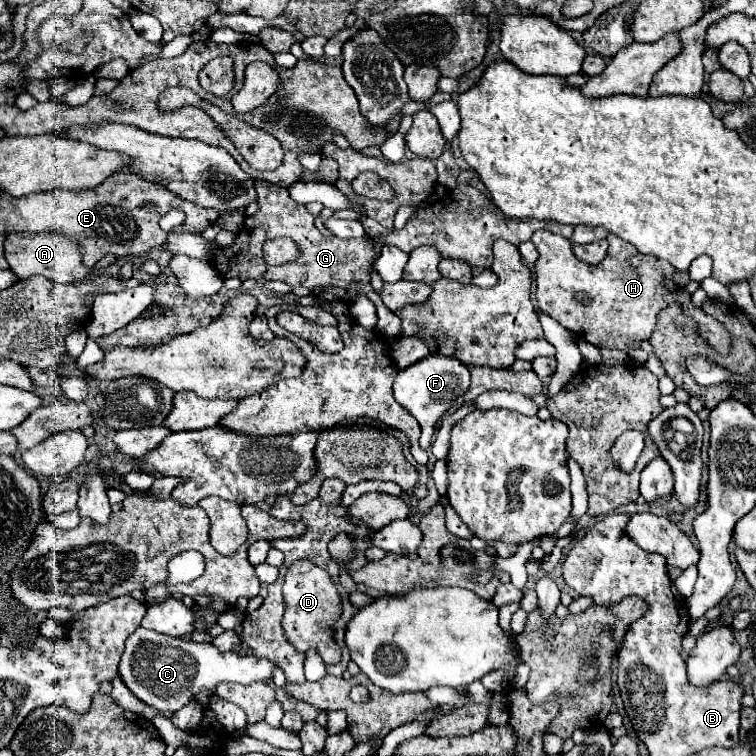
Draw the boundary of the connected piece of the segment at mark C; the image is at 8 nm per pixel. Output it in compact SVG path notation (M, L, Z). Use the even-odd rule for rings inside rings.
M138 627L126 641L126 649L124 649L122 659L118 663L118 677L132 691L134 697L144 701L152 709L168 715L168 713L176 713L178 709L182 709L182 707L190 705L192 701L196 701L196 695L204 689L208 691L208 695L214 695L218 683L248 685L252 681L266 681L266 679L272 679L274 669L276 667L268 659L238 655L234 651L220 653L212 643L194 643L190 639L184 639L184 637L168 637L168 635L154 633L154 631L148 631L144 627Z

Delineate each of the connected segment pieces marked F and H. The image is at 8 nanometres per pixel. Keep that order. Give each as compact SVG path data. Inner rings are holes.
M428 355L426 359L420 359L418 363L410 365L408 369L398 371L396 379L394 379L394 399L410 413L414 415L414 419L420 423L422 427L422 437L420 437L420 445L424 449L430 447L432 437L434 437L434 427L438 423L438 419L452 409L454 401L466 393L470 387L470 371L468 367L458 361L458 359L450 359L444 355Z
M536 231L532 235L532 243L536 245L540 259L534 265L536 273L536 301L540 309L556 319L560 325L576 333L580 339L602 347L602 349L640 349L642 341L648 341L652 329L658 321L658 313L666 309L670 303L682 303L684 313L694 313L700 335L714 345L720 353L730 351L730 335L728 331L704 315L700 307L692 305L692 295L684 289L678 289L672 281L674 267L668 261L662 261L654 255L640 253L634 245L618 239L616 235L608 235L608 255L598 265L582 263L574 257L570 241L562 235L554 235L550 231ZM584 291L592 297L592 303L584 305L574 299L574 293Z

